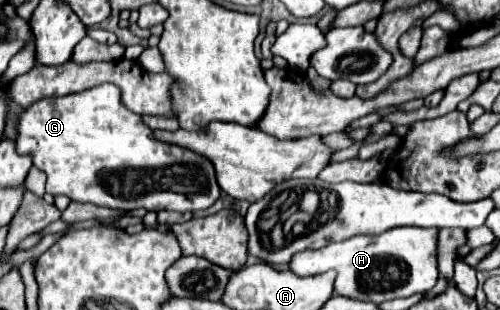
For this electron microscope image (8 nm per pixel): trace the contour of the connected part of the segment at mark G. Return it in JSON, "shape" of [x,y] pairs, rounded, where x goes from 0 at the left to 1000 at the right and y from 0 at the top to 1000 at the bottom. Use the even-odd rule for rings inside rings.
{"shape":[[[220,268],[116,319],[76,319],[68,345],[44,352],[32,384],[32,487],[40,500],[60,500],[64,526],[92,558],[92,623],[132,629],[156,655],[188,655],[248,681],[288,668],[296,681],[336,674],[388,687],[432,648],[436,590],[420,519],[380,481],[312,455],[304,416],[284,397],[280,371],[256,358],[240,332],[236,281]]]}

